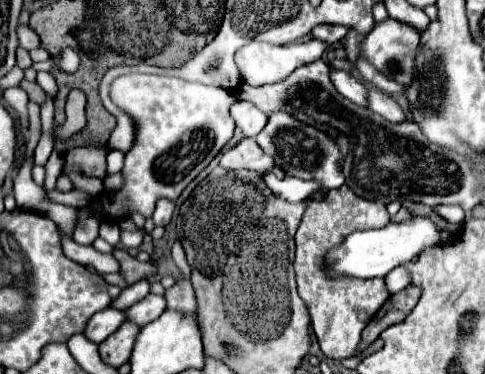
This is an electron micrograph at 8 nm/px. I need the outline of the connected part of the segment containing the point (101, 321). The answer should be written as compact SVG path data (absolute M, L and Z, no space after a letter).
M106 307L102 311L98 311L86 325L84 335L94 341L94 343L102 343L108 335L112 335L122 323L126 321L126 311L114 309L114 307Z

